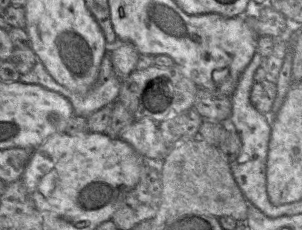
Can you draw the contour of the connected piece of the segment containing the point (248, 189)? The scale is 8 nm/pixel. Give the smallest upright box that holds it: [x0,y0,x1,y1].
[229,52,286,209]

